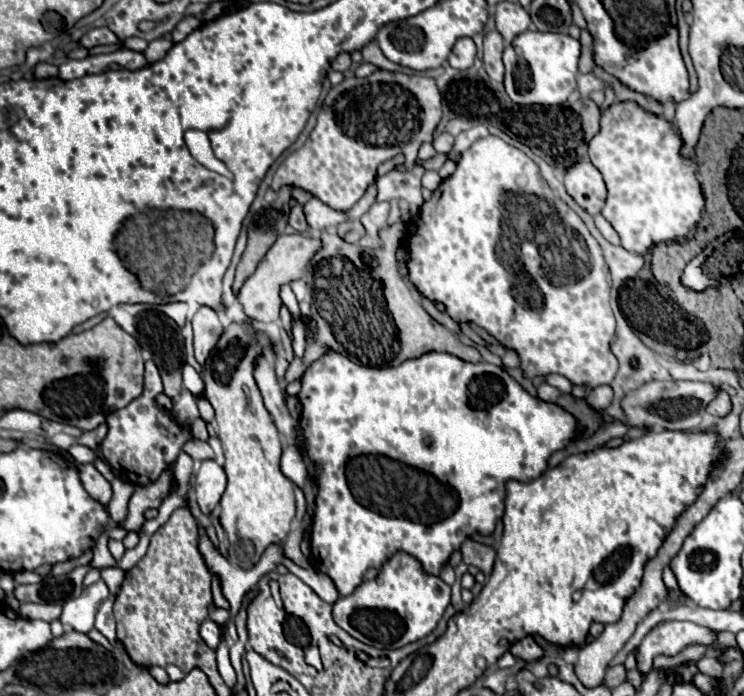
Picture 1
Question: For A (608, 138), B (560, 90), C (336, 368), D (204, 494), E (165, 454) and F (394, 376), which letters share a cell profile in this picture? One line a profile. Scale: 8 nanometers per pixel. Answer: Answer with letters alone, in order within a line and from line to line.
A
B
C F
D
E

